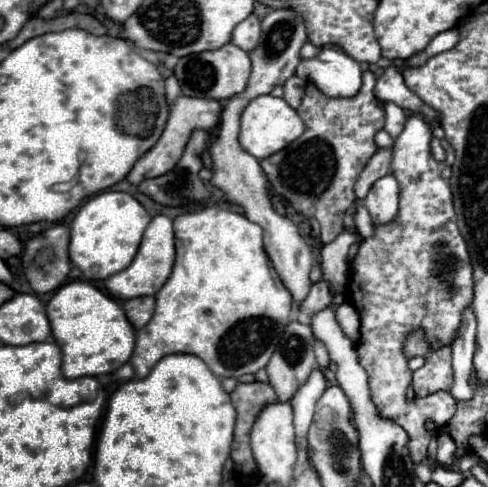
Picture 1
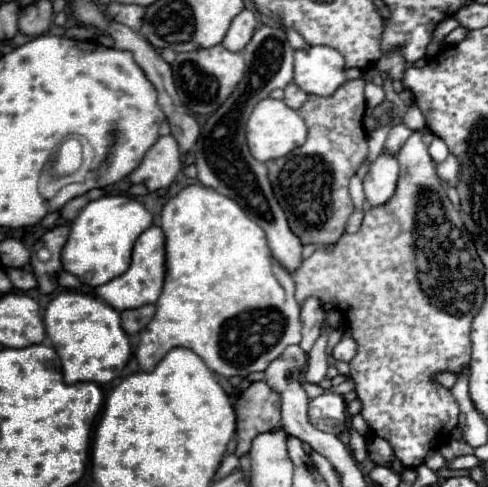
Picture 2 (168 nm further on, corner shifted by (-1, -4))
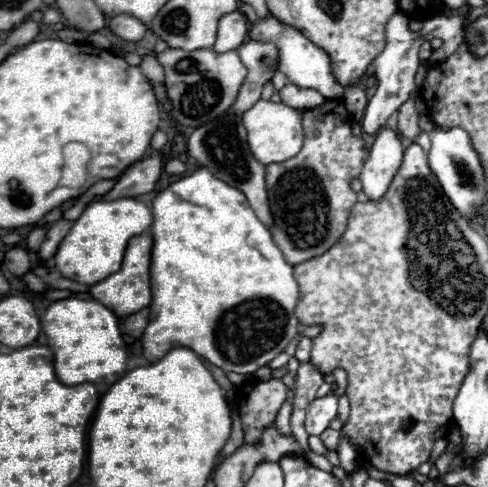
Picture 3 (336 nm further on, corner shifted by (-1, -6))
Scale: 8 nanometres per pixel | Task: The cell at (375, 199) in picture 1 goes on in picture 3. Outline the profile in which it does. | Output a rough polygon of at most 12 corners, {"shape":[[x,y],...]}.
{"shape":[[381,128],[359,176],[379,200],[401,166],[401,134]]}

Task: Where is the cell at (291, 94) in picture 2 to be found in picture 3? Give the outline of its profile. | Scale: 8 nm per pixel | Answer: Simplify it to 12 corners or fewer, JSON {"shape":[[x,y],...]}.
{"shape":[[295,84],[279,90],[283,104],[311,110],[327,102],[311,88]]}

